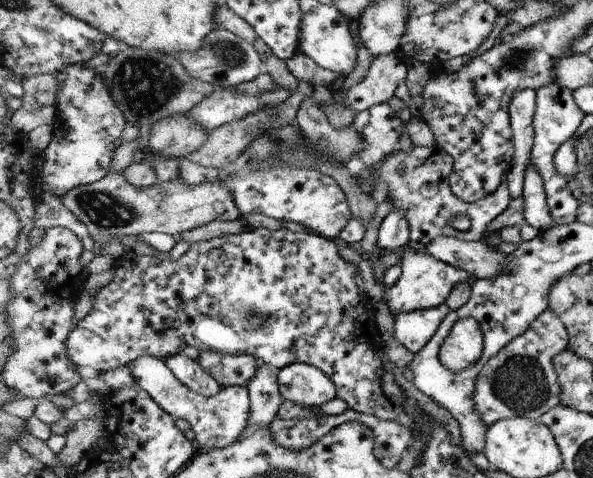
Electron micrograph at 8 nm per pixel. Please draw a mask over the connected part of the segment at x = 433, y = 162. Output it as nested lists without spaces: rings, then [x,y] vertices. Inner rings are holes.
[[[438,144],[432,147],[414,146],[411,150],[396,150],[380,165],[363,168],[354,175],[360,188],[370,194],[382,189],[387,190],[386,199],[391,200],[394,208],[400,208],[407,215],[410,223],[410,237],[407,247],[410,250],[425,252],[428,244],[443,236],[454,237],[464,242],[480,242],[486,238],[486,228],[497,216],[502,214],[510,204],[510,194],[506,180],[488,197],[473,203],[464,202],[452,190],[450,174],[454,172],[455,159]],[[466,215],[471,221],[467,231],[460,231],[449,225],[453,217]]]

